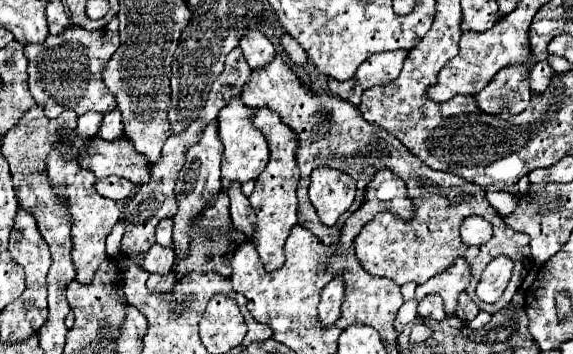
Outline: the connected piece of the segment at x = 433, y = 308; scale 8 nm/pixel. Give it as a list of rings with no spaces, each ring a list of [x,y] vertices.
[[[427,296],[419,302],[419,316],[421,318],[431,318],[431,320],[443,320],[445,318],[445,308],[443,300],[439,296]]]

